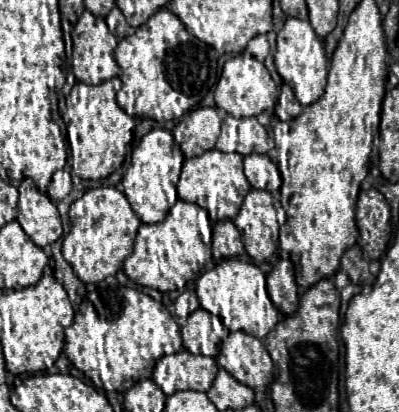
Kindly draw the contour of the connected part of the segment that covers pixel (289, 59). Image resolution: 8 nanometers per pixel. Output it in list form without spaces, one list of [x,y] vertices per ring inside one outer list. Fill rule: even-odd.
[[[289,18],[283,30],[277,34],[277,52],[273,55],[277,72],[283,82],[289,84],[301,106],[309,106],[321,98],[327,82],[327,56],[323,48],[323,40],[315,34],[309,22],[299,18]]]

